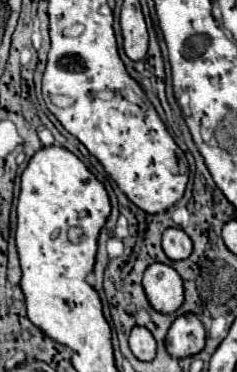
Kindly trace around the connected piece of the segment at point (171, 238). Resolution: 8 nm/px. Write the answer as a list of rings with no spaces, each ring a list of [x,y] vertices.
[[[168,228],[162,238],[162,248],[170,260],[186,260],[192,254],[192,240],[184,230]]]

